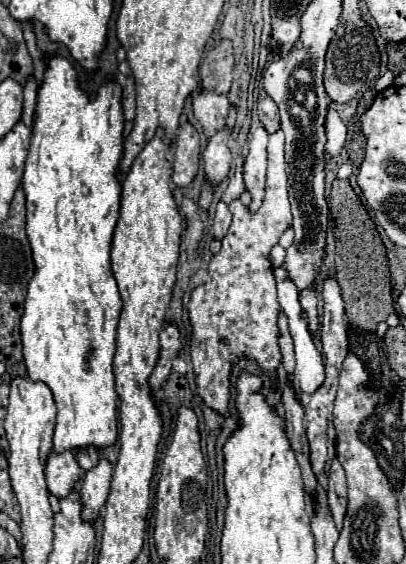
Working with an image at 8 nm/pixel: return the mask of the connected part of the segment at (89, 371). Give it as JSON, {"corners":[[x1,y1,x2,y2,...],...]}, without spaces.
{"corners":[[51,57,37,89,31,149,23,173,23,191,27,197,27,239,33,251,35,275,27,287,21,337,27,375,33,377,33,381,45,381,57,403,57,427,53,435,55,451,75,451,87,445,107,447,117,437,117,393,111,363,115,355,121,297,111,271,109,253,121,199,121,183,117,179,121,157,121,85,115,81,103,81,95,95,89,95,79,85,75,65,63,57]]}

